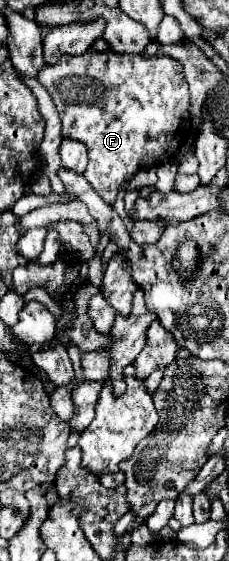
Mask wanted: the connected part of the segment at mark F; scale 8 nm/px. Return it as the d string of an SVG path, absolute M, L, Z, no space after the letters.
M86 51L74 57L62 57L56 65L46 65L38 73L38 81L46 87L56 103L62 135L78 139L88 147L88 167L84 177L100 197L114 205L120 185L132 179L138 171L156 167L158 163L172 161L184 145L188 133L188 85L184 81L182 65L170 55L116 55L110 51Z

